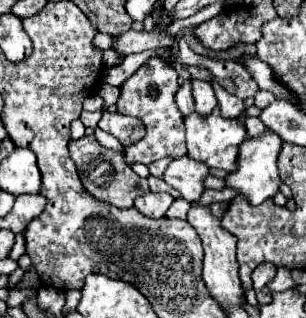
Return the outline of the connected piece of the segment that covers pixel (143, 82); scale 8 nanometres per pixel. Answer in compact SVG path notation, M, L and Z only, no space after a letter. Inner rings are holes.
M149 58L131 78L127 78L121 86L121 96L117 100L117 112L137 116L145 128L147 134L137 144L131 144L125 148L125 162L133 166L135 162L141 162L149 166L151 162L159 158L181 158L187 154L185 148L185 126L183 126L183 114L179 112L175 104L175 92L179 90L177 84L177 72L167 66L161 58Z

